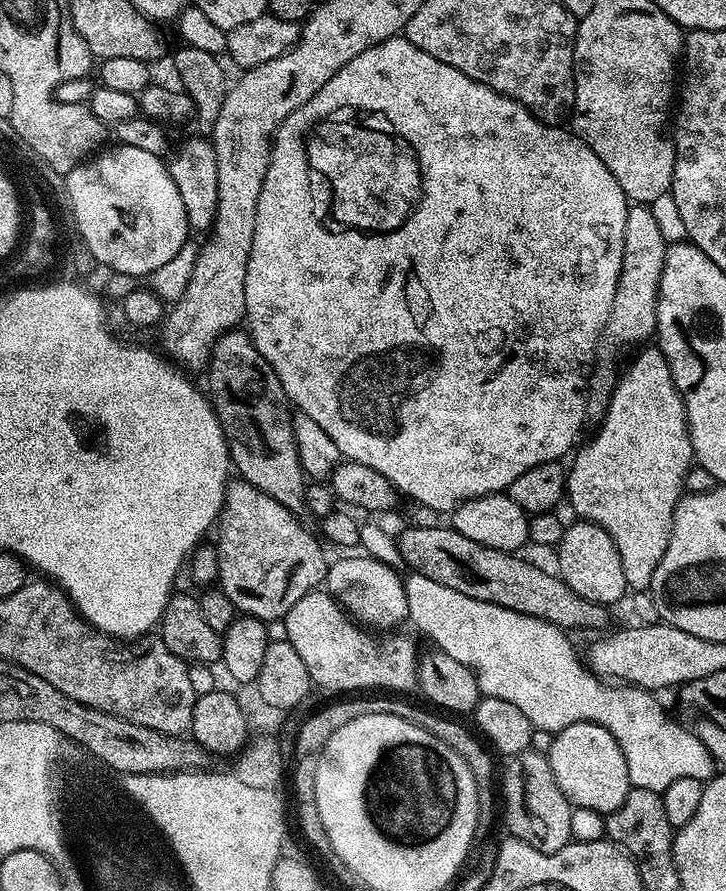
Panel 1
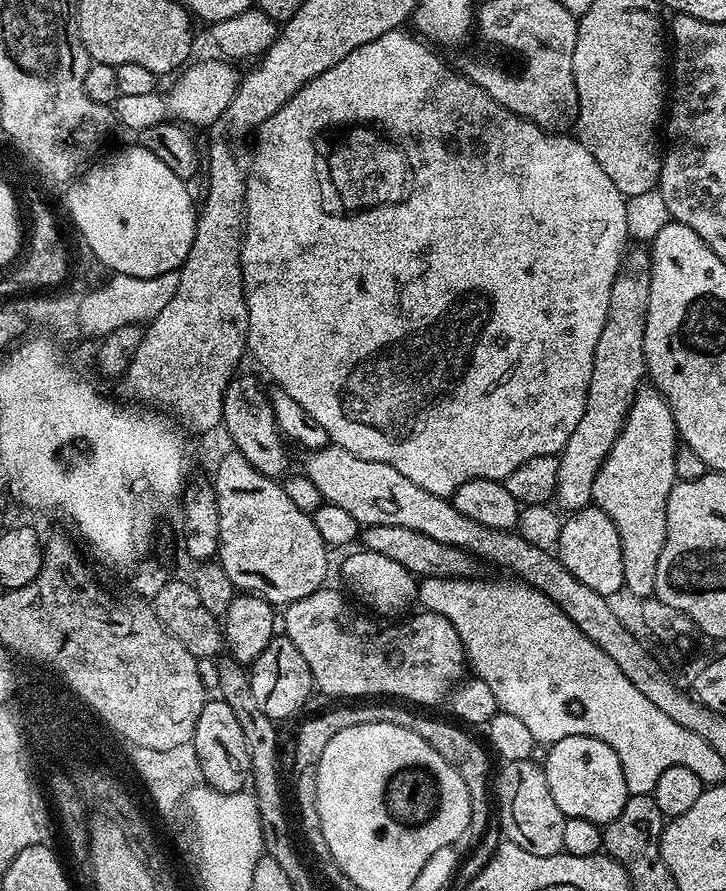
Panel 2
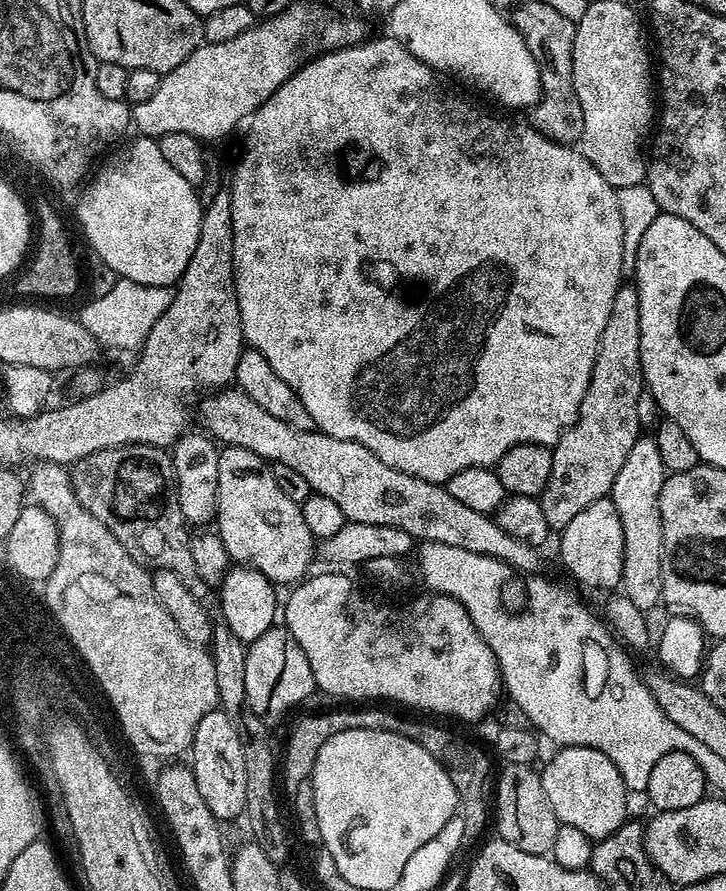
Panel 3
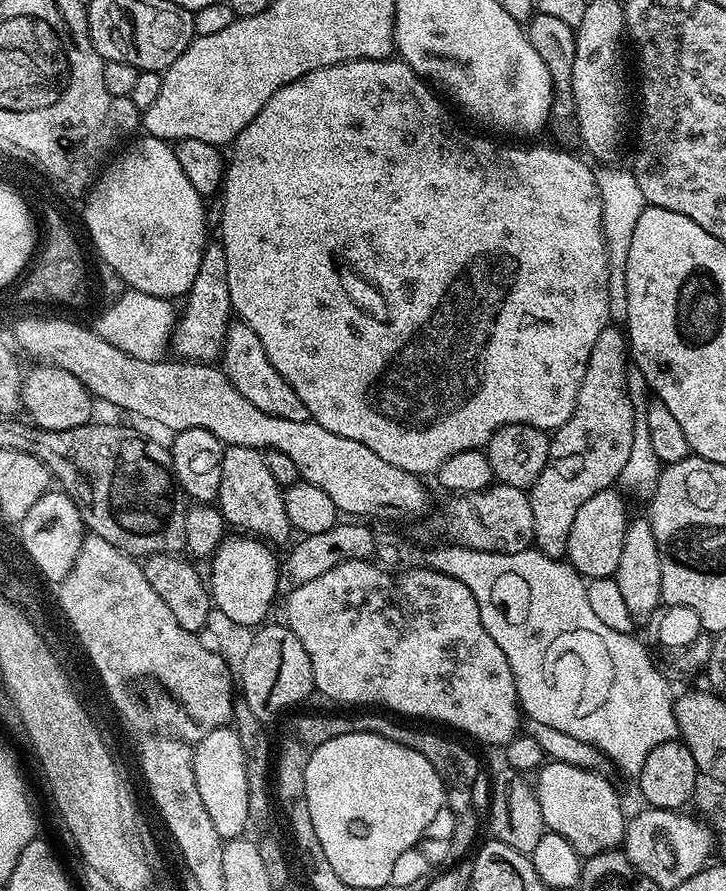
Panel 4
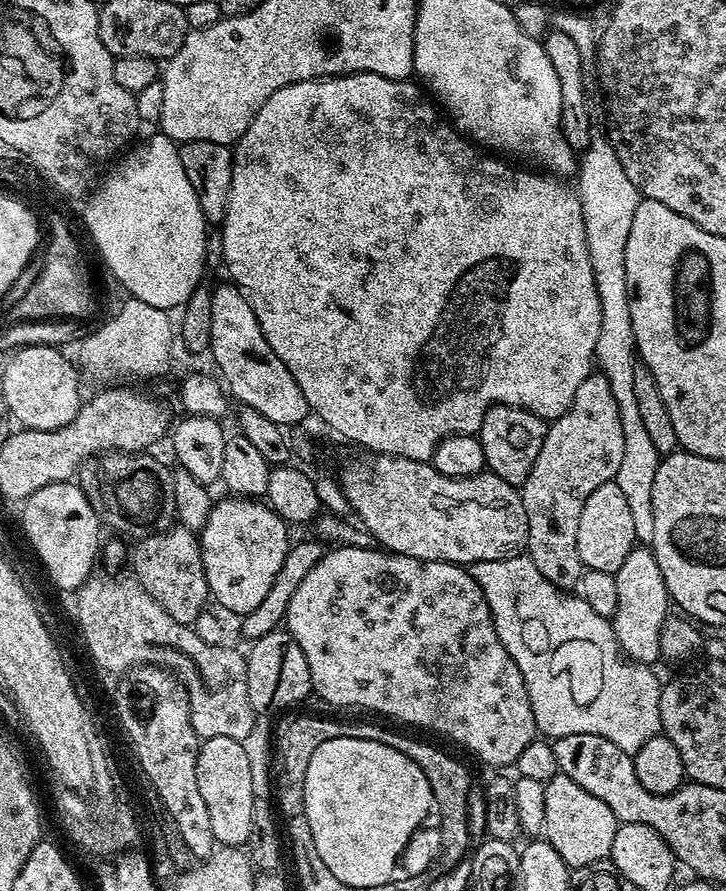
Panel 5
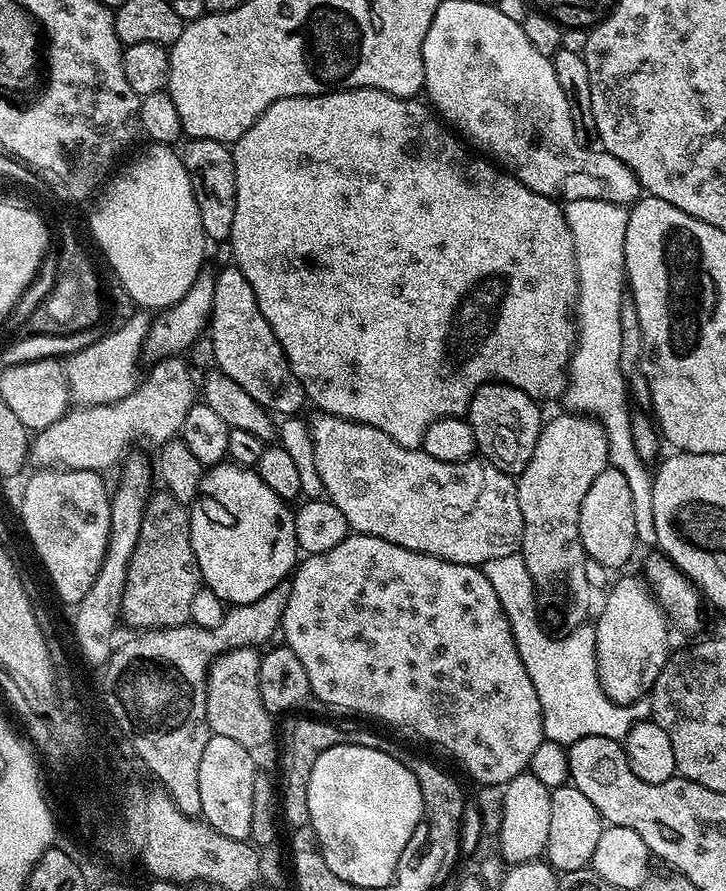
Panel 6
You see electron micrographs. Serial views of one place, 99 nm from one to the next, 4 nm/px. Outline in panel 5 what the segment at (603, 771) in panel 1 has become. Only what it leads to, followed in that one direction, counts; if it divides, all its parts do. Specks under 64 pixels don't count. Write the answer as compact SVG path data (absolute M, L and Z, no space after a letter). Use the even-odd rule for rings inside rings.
M557 774L550 783L544 785L544 793L546 818L542 836L550 842L550 846L554 846L554 850L558 850L568 869L607 861L612 855L614 834L618 827L614 810L610 810L602 798L594 798L590 790L582 790L574 778L563 774Z

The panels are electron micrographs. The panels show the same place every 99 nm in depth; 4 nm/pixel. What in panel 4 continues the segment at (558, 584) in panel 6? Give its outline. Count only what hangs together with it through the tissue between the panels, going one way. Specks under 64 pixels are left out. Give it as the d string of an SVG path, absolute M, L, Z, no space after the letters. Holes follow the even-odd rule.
M609 326L598 334L590 362L578 390L572 416L551 433L546 466L528 492L530 510L534 510L535 547L542 554L560 558L568 551L570 526L586 501L619 481L630 450L634 446L634 406L628 393L630 349L627 335Z

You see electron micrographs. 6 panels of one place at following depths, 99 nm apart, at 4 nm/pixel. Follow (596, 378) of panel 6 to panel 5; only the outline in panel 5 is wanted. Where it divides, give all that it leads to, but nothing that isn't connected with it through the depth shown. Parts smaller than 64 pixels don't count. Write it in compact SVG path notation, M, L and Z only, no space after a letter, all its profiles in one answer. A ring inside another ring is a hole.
M593 138L587 141L586 147L588 148L578 160L578 177L580 176L580 184L578 183L578 195L582 202L582 214L584 215L584 221L586 222L586 236L588 242L588 249L590 250L590 262L592 263L592 269L594 270L594 278L596 279L596 289L598 290L598 298L600 299L600 305L602 306L602 330L598 334L598 342L596 343L596 354L594 357L595 363L598 365L599 371L602 375L612 384L612 393L614 398L618 402L618 412L622 418L622 432L626 438L626 454L622 454L622 466L618 470L615 482L618 486L622 486L622 494L626 494L626 502L630 502L630 514L636 516L636 538L641 545L651 545L654 538L654 506L652 505L652 499L650 498L650 490L654 490L654 470L658 470L662 456L654 450L654 446L650 443L650 438L646 434L646 426L642 422L642 413L638 411L638 398L634 395L634 366L638 362L638 353L636 350L636 339L634 338L634 322L630 322L630 302L628 301L628 287L626 286L626 238L630 238L630 226L634 223L634 212L638 210L638 206L641 202L641 195L637 188L634 186L634 182L630 182L630 178L626 178L626 170L622 170L622 162L618 162L618 156L612 145L608 143L604 138Z

